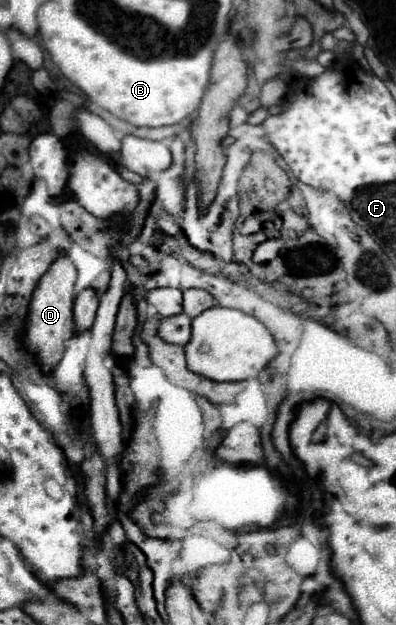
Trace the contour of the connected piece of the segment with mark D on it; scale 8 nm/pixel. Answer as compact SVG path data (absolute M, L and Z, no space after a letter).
M60 253L60 257L48 267L46 275L42 275L36 291L32 293L26 347L38 355L42 371L46 371L46 373L50 373L58 365L58 361L62 359L62 353L64 353L62 343L68 337L72 337L76 331L74 317L72 317L74 285L76 285L76 267L64 253Z

